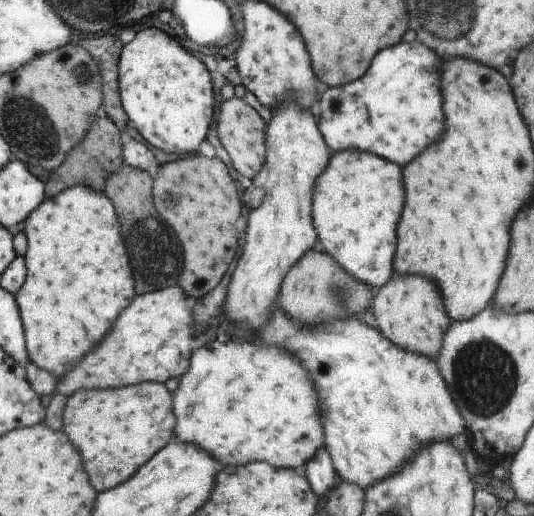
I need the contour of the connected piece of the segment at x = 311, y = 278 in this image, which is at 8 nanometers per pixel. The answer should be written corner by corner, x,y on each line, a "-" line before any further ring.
324,250
310,251
289,270
281,285
281,309
289,315
294,322
309,329
317,329
320,324
334,324
346,319
362,318
364,312
372,310
375,291
365,282
350,274
334,257

